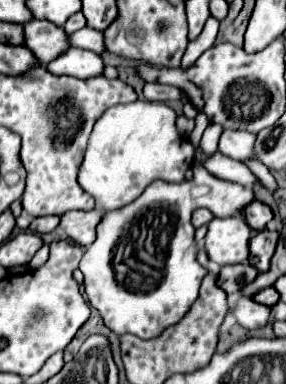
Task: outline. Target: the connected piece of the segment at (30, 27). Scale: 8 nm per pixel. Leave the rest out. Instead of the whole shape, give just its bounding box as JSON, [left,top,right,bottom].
[25,20,71,64]

